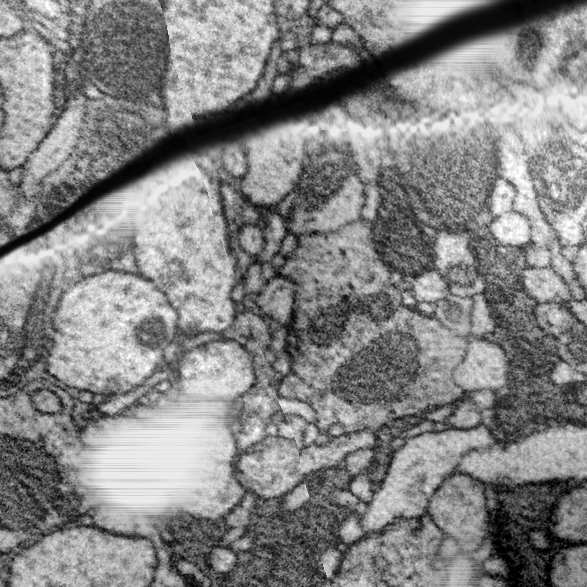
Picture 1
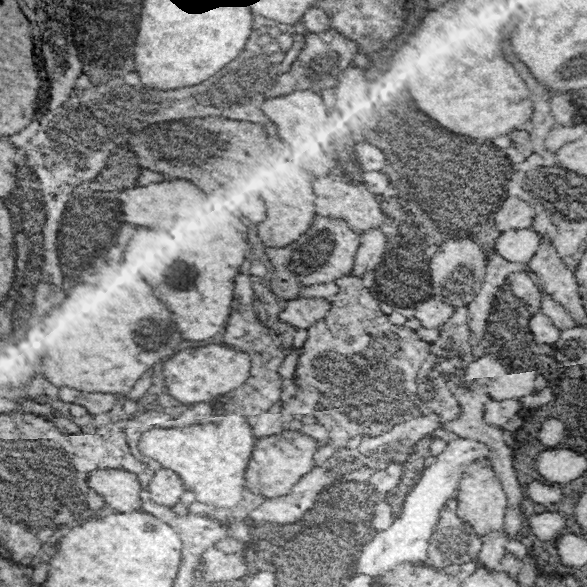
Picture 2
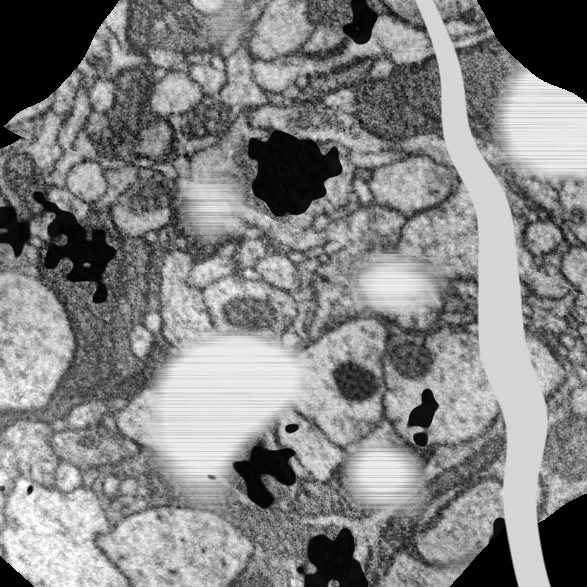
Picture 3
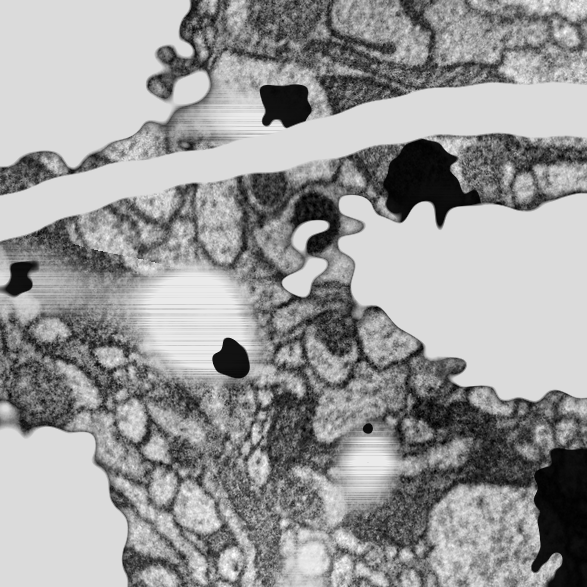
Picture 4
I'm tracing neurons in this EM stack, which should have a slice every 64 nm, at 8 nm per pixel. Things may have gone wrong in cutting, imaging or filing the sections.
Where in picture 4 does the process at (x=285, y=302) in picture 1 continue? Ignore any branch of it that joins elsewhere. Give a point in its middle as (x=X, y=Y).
(x=289, y=354)

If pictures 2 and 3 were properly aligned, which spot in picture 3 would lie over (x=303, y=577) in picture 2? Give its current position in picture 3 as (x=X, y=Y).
(x=495, y=78)

